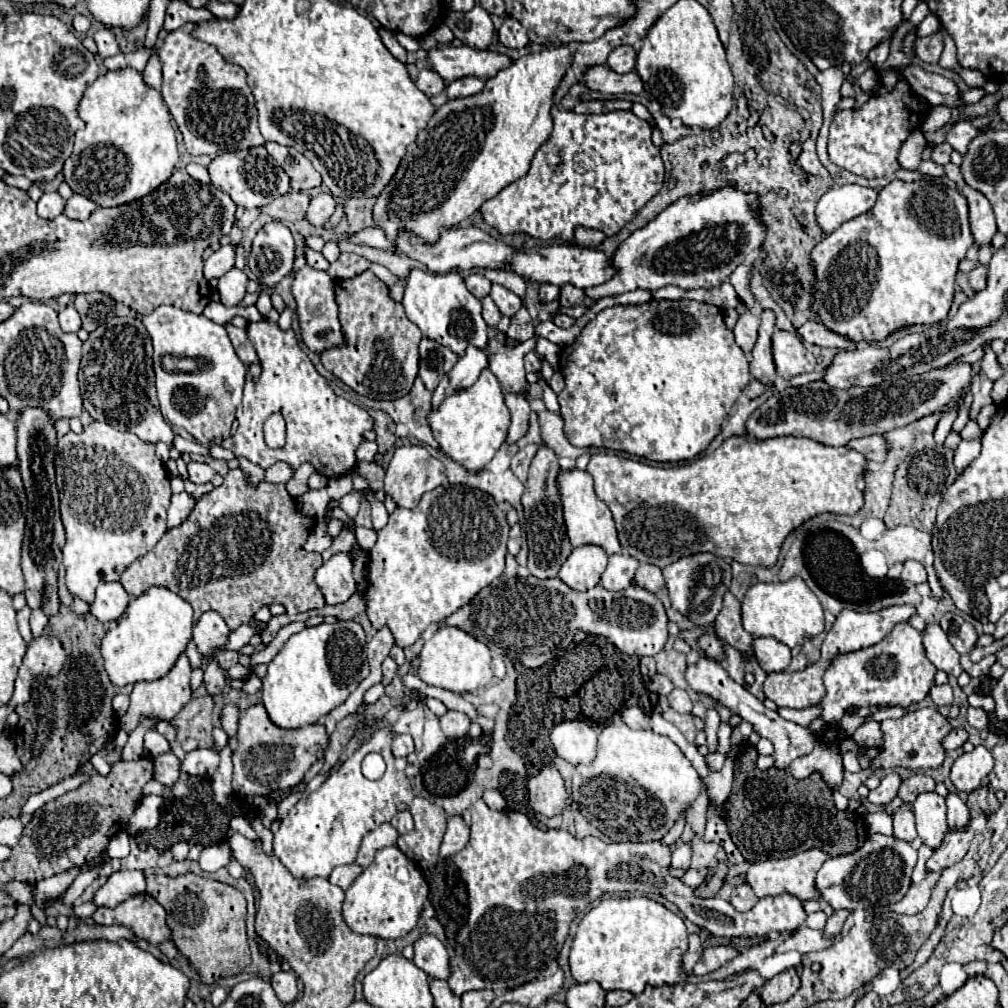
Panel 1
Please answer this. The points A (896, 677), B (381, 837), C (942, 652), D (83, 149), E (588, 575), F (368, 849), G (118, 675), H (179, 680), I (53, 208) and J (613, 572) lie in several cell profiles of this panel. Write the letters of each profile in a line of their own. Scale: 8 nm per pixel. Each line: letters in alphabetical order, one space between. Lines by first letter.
A
B F
C
D
E
G
H
I
J

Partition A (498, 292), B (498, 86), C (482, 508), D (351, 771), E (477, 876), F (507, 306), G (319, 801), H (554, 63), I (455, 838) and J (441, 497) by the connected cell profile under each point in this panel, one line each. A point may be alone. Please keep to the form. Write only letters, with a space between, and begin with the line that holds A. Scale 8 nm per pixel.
A F
B H
C J
D G
E
I

